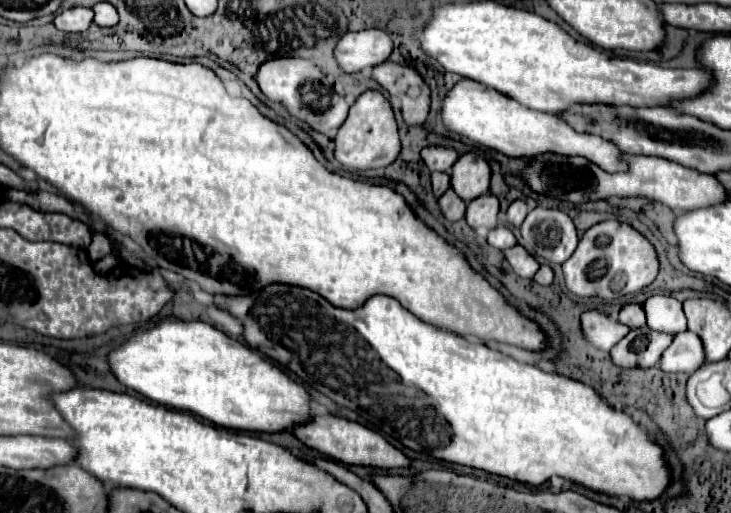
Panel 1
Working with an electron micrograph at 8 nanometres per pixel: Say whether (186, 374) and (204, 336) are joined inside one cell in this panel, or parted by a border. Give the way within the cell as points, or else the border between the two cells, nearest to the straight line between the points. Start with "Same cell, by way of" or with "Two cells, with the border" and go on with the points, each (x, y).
Same cell, by way of (192, 376)

